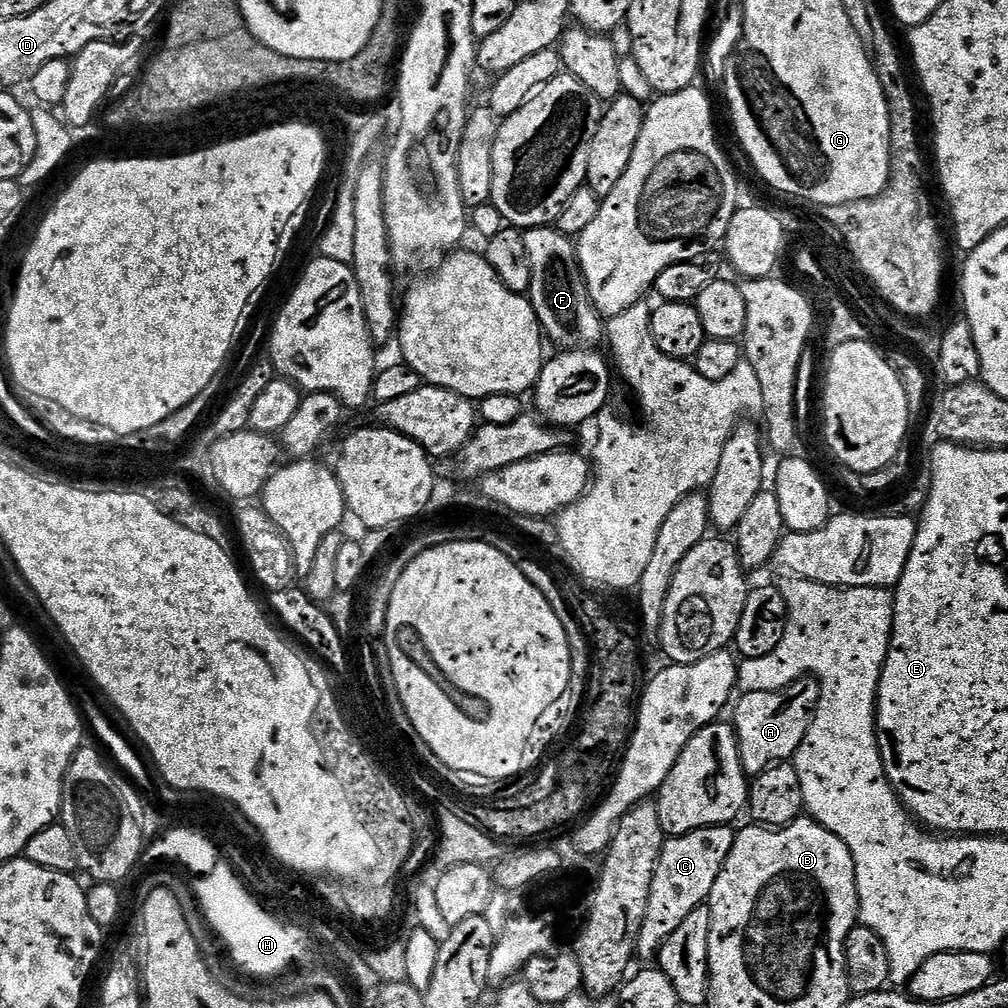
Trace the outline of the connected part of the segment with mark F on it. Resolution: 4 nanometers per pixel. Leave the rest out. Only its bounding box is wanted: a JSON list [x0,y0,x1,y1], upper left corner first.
[524,226,606,350]

